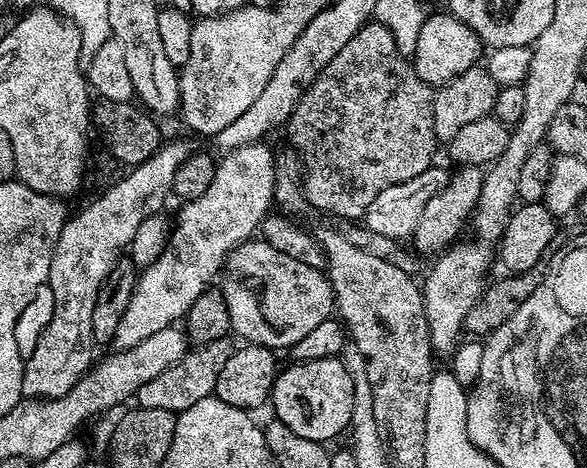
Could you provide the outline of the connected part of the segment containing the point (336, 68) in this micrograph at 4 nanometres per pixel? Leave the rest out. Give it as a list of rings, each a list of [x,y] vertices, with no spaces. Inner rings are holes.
[[[368,22],[360,31],[346,42],[345,46],[338,51],[337,56],[323,70],[319,76],[306,89],[303,96],[296,104],[291,116],[288,118],[285,128],[291,131],[287,140],[291,143],[291,148],[295,151],[295,156],[299,159],[299,164],[303,167],[301,175],[301,187],[303,196],[308,205],[319,212],[328,212],[331,216],[340,216],[343,222],[355,222],[366,217],[369,206],[373,206],[373,198],[381,194],[381,190],[389,190],[389,186],[397,186],[401,182],[409,182],[409,178],[417,178],[426,168],[432,167],[435,156],[437,141],[433,130],[433,102],[435,92],[432,85],[424,82],[417,74],[414,63],[408,57],[402,56],[398,52],[397,42],[394,41],[393,34],[384,25],[376,22]]]

